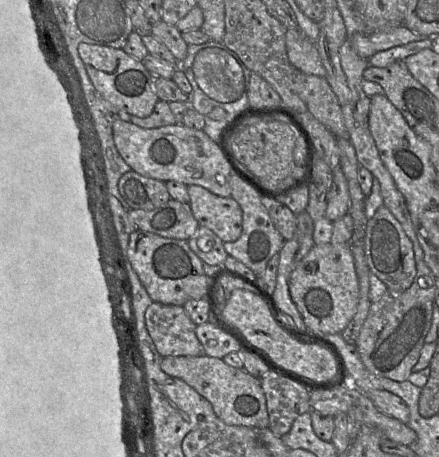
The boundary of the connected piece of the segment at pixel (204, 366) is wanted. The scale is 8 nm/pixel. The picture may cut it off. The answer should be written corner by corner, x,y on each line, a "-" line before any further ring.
207,355
163,357
161,369
166,374
183,380
206,398
216,416
224,423
254,429
269,427
269,415
261,379
250,375
244,369
231,367
223,359

